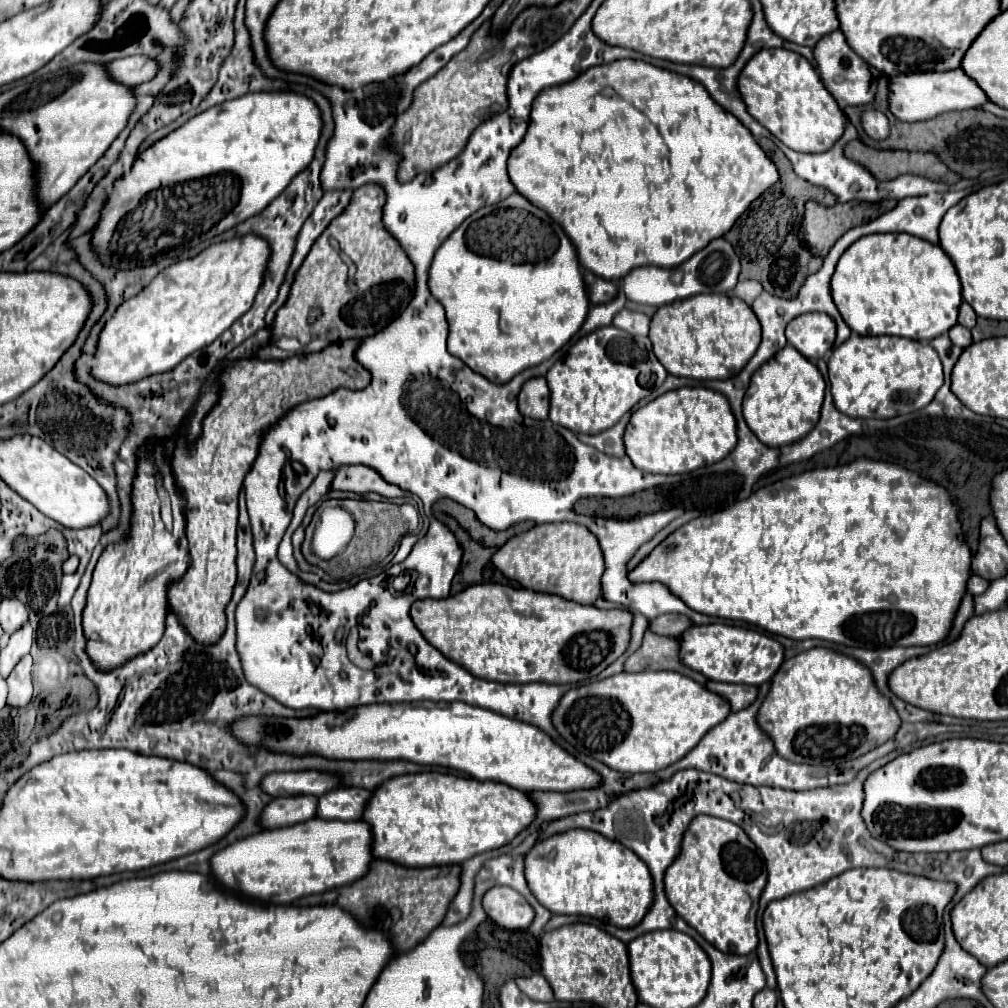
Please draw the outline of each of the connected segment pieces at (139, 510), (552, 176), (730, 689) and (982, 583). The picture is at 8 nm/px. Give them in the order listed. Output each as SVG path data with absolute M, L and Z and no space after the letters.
M145 448L139 452L137 476L133 482L133 518L131 536L127 542L107 546L101 554L95 570L91 588L87 594L87 606L83 610L83 634L87 640L87 656L99 672L121 668L129 660L149 652L155 646L165 628L167 616L167 580L177 580L187 570L187 538L185 538L185 500L175 490L171 470L167 468L165 488L169 490L173 504L173 530L165 530L157 496L157 480L153 474L155 452Z
M615 60L611 64L601 64L585 70L575 80L567 84L559 84L543 90L539 98L533 102L531 124L527 134L519 146L509 156L509 178L519 194L523 194L529 202L535 202L541 210L547 210L555 222L559 222L565 234L577 248L579 262L587 270L605 280L619 282L627 272L639 266L661 266L661 268L677 268L685 260L689 260L695 252L703 250L711 240L725 236L737 218L749 208L753 200L757 200L765 190L779 182L777 166L767 158L763 148L755 142L755 138L747 132L747 128L723 106L719 106L703 88L703 84L695 82L689 76L675 74L653 64L641 60Z
M707 682L707 688L729 700L731 710L739 712L757 700L757 688L747 684L727 684L727 682Z
M973 574L973 576L969 578L969 586L967 586L967 588L969 588L969 592L971 592L973 596L979 596L979 594L983 594L983 592L987 590L987 586L989 586L987 580L983 580L981 576L975 576L975 574Z

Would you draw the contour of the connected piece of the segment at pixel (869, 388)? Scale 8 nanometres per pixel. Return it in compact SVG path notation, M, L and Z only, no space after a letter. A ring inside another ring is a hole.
M851 334L841 346L837 346L829 358L829 382L837 410L855 418L893 418L907 410L919 410L927 406L937 390L943 386L943 366L933 346L917 344L915 340L901 336L863 336Z

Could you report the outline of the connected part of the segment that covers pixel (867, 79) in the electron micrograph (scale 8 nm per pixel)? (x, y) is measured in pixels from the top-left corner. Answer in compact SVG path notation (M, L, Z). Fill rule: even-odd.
M835 30L835 32L823 36L817 42L813 54L815 54L815 60L817 60L819 76L825 82L825 88L833 94L833 98L837 100L837 104L841 108L845 108L845 106L861 106L861 104L871 104L873 102L875 90L873 90L871 68L863 58L859 58L851 50L851 46L847 44L847 40L845 40L841 30Z

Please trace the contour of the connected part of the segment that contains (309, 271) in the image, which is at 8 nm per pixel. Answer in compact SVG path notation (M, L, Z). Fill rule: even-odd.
M365 184L355 190L351 206L339 218L335 218L335 222L331 222L325 234L319 236L295 274L291 294L273 322L273 338L291 336L311 352L319 352L337 340L363 340L381 332L413 300L415 266L397 238L391 236L383 226L385 200L387 194L379 184ZM331 236L339 242L339 250L347 254L357 268L357 292L349 292L347 288L347 266L331 248ZM311 306L319 306L323 310L321 318L313 326L307 324L307 312Z

